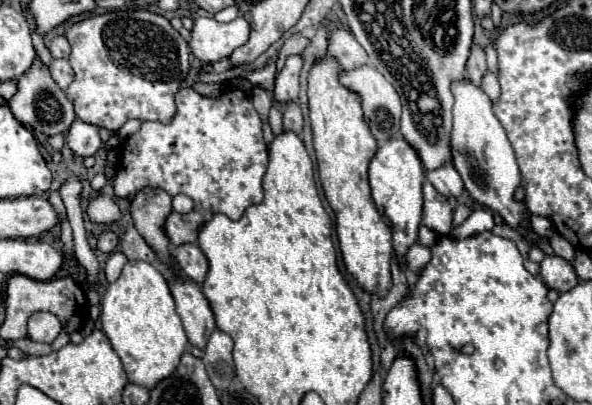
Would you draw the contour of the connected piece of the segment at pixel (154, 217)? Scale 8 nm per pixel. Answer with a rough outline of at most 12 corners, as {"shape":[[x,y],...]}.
{"shape":[[162,188],[130,200],[136,230],[158,258],[174,266],[164,220],[172,198]]}

